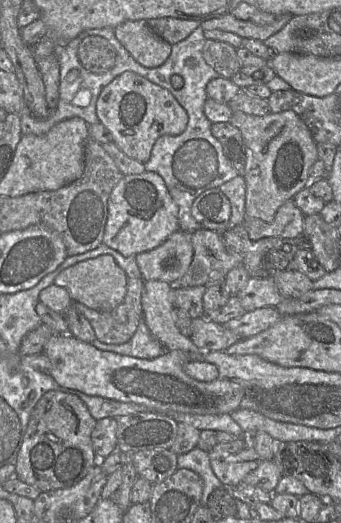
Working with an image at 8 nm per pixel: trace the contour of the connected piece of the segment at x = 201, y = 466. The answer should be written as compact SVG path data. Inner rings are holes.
M198 446L188 453L178 455L177 463L178 469L192 470L201 477L203 481L201 506L207 505L208 498L214 490L224 486L212 470L209 454Z

